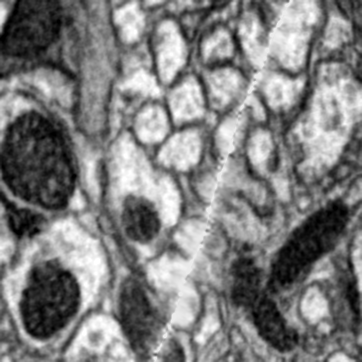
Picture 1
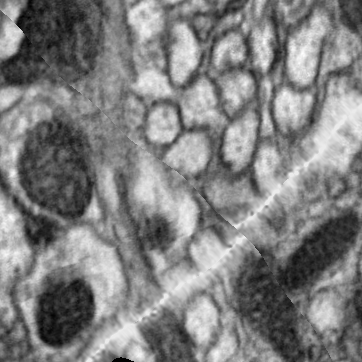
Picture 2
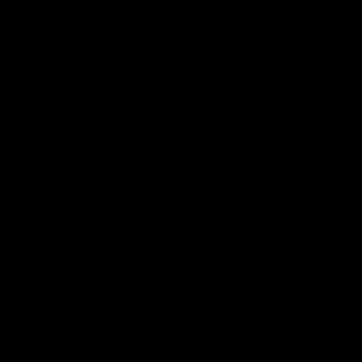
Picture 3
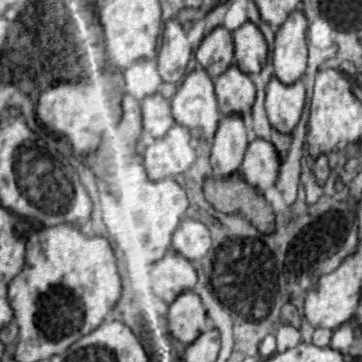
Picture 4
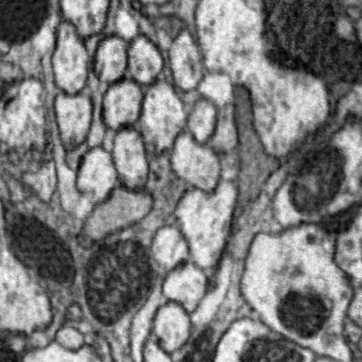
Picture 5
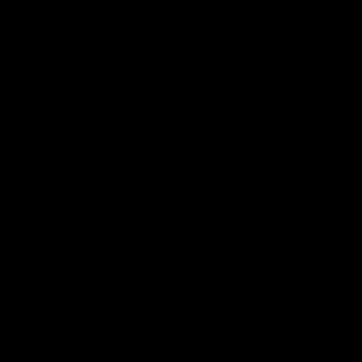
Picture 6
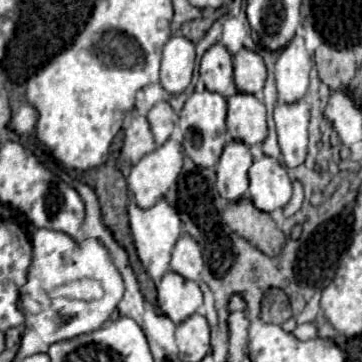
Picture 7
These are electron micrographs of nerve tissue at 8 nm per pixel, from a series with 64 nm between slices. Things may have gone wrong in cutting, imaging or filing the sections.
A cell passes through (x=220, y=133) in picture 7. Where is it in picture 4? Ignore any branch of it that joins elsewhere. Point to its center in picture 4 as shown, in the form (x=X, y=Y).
(x=195, y=105)

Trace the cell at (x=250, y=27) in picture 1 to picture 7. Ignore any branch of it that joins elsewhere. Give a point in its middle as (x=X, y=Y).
(x=250, y=69)

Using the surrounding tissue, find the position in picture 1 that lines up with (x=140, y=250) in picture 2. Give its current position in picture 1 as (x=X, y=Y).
(x=124, y=241)

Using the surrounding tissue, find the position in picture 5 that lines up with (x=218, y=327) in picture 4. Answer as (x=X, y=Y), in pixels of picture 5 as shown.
(x=142, y=332)

